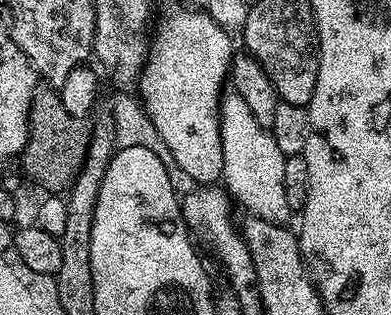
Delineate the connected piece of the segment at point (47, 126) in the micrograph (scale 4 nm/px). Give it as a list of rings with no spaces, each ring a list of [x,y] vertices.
[[[36,85],[35,94],[31,98],[31,127],[27,130],[27,143],[21,155],[22,173],[30,181],[32,178],[41,189],[47,190],[43,192],[70,191],[87,159],[91,132],[92,127],[86,117],[78,118],[69,114],[56,87]]]

